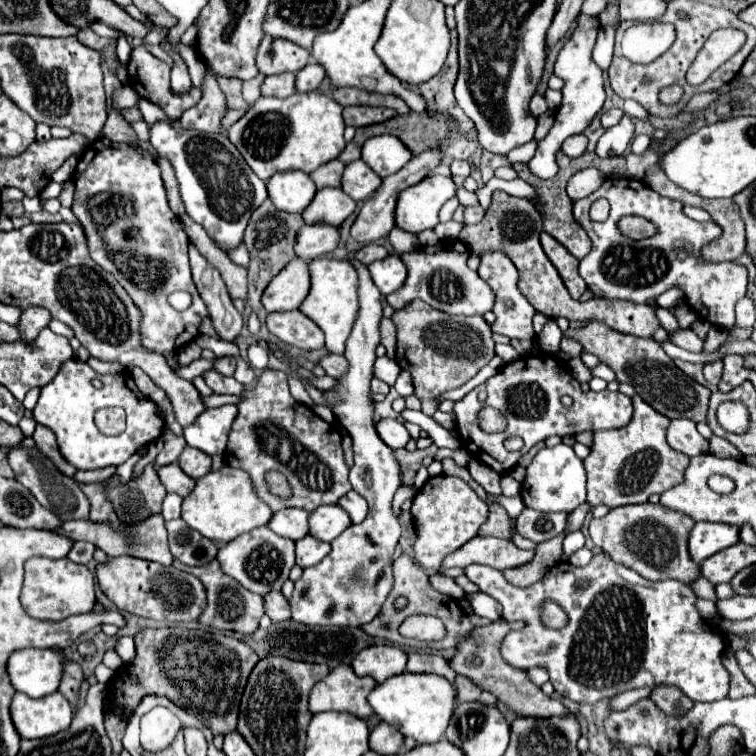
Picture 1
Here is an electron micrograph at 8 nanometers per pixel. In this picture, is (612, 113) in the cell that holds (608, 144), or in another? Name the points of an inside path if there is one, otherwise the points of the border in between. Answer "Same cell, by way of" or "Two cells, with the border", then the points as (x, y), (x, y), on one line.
Two cells, with the border (606, 129), (612, 128), (613, 126), (619, 124), (621, 118), (623, 118), (623, 116), (626, 115)

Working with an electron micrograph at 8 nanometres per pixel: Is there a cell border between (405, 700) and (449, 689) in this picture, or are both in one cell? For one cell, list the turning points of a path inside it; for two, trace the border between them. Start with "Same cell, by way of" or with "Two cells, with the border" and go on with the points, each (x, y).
Same cell, by way of (427, 695)

